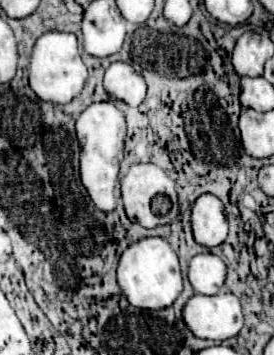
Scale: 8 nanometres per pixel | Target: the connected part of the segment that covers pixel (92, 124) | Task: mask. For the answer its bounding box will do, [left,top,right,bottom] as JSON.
[77,102,125,212]

